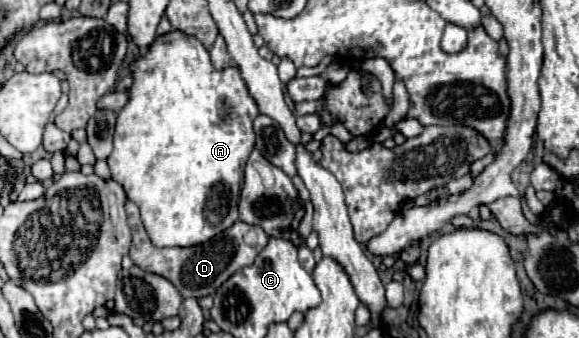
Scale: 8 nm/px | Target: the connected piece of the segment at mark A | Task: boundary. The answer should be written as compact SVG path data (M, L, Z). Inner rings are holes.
M184 32L156 38L148 52L132 64L134 84L130 100L120 110L114 130L114 150L108 156L112 178L140 208L144 228L154 246L198 246L224 232L238 220L236 204L244 180L244 164L254 148L252 120L260 114L248 96L236 66L214 70L208 50Z

